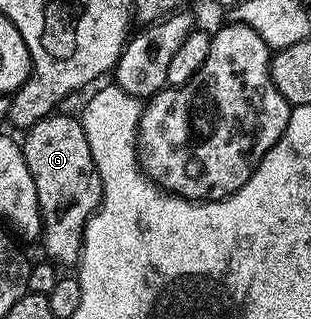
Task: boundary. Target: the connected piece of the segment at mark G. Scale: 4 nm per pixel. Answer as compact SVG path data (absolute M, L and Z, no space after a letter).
M61 113L41 118L25 131L23 138L26 139L21 139L20 145L39 197L42 213L40 245L46 249L45 257L73 267L84 249L82 233L86 231L86 221L102 205L102 178L96 172L92 148L88 148L88 136L84 136L81 121Z

